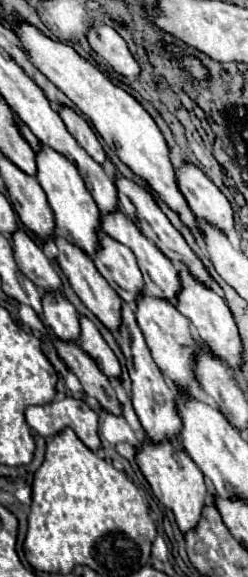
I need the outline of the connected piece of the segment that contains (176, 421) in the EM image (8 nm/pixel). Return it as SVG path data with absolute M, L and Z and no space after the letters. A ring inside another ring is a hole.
M122 303L122 323L120 323L120 329L116 331L116 341L126 357L126 363L128 363L128 373L130 373L130 379L132 379L132 391L134 391L134 397L132 397L132 403L134 403L134 409L136 409L136 415L146 431L146 435L154 441L162 441L166 437L176 437L182 429L182 421L176 413L176 389L168 387L166 385L166 379L162 375L162 371L156 367L150 351L148 351L148 345L144 341L144 335L138 327L138 323L134 323L134 313L130 309L128 303Z

